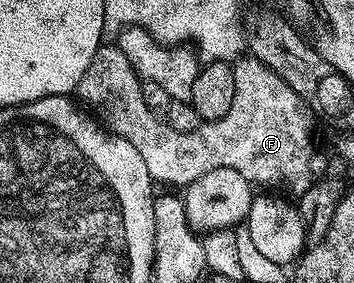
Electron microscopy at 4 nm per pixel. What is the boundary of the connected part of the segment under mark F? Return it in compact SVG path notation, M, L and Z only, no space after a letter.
M103 43L99 46L95 51L95 59L91 59L87 71L83 71L83 79L77 85L75 93L76 96L81 96L80 104L92 110L104 128L116 137L127 139L127 143L131 143L131 147L139 151L139 156L143 158L143 163L147 163L147 171L154 182L166 181L169 185L187 187L195 179L199 179L199 175L207 175L207 171L230 169L239 171L239 175L243 175L243 179L247 179L254 186L274 185L272 188L277 191L290 189L294 195L304 193L311 184L308 160L315 152L315 146L309 138L309 127L305 123L306 110L299 104L297 92L279 75L275 75L275 71L266 67L258 57L242 56L233 65L233 70L235 71L235 99L231 99L231 111L227 111L223 119L204 122L190 133L175 131L168 121L158 114L157 118L149 110L148 103L141 98L141 88L143 88L141 78L131 67L127 55L123 55L123 51L115 43Z

